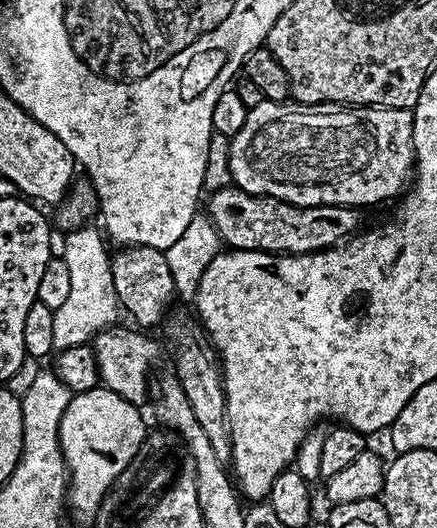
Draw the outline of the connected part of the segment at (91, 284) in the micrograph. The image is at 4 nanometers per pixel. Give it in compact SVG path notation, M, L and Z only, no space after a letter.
M86 225L77 227L64 236L65 248L59 251L60 258L65 260L67 273L71 273L71 293L67 301L53 312L55 317L54 348L83 347L105 328L118 322L119 304L115 293L115 281L111 277L111 251L105 248L107 239L100 230Z

